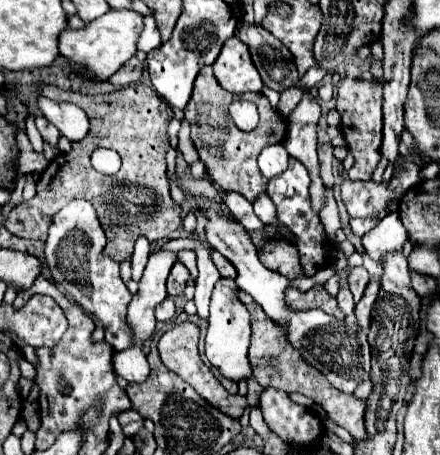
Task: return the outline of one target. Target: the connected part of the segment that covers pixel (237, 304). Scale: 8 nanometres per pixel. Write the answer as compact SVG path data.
M218 280L210 298L210 318L208 318L208 334L206 334L206 358L218 372L234 382L248 380L252 370L248 364L248 346L250 346L250 314L246 306L236 298L238 286L234 280Z

